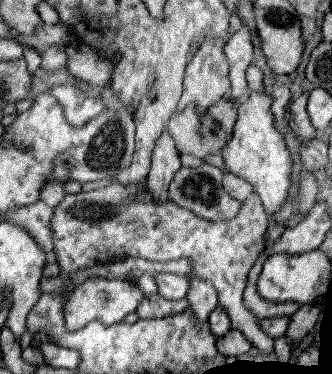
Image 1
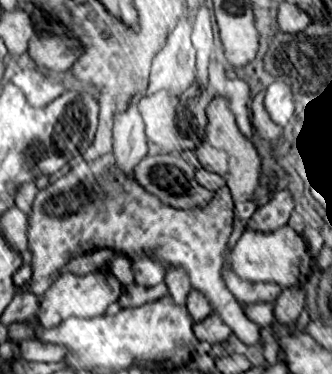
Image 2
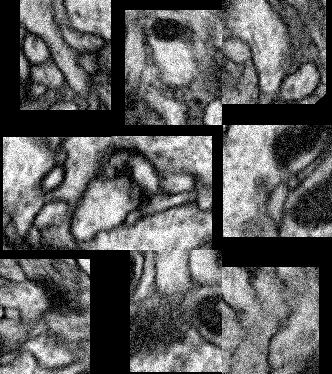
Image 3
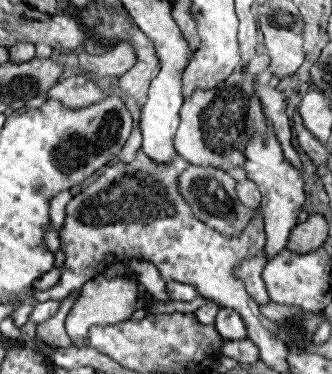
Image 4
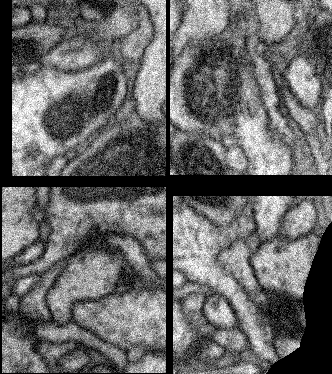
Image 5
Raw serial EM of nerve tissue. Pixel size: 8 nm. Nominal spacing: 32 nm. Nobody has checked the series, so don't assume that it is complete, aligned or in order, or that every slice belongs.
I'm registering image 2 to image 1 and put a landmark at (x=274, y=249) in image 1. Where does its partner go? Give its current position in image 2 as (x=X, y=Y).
(x=243, y=228)

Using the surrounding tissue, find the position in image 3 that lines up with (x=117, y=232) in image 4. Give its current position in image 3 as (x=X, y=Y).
(x=134, y=365)

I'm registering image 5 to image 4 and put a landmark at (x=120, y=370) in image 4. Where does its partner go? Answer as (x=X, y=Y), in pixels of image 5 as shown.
(x=102, y=345)

